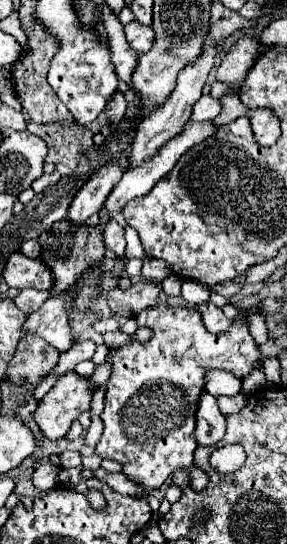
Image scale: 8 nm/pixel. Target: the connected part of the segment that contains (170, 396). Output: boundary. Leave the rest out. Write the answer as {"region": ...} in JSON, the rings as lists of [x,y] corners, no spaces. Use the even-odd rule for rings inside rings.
{"region":[[[154,305],[140,311],[136,323],[138,327],[148,327],[152,339],[146,343],[130,341],[108,353],[112,373],[106,381],[106,403],[100,415],[104,433],[96,445],[96,453],[118,461],[122,473],[144,489],[160,487],[180,467],[192,471],[192,485],[200,489],[208,485],[208,477],[194,469],[192,453],[198,447],[194,439],[194,415],[198,395],[206,385],[204,377],[212,369],[222,369],[244,379],[254,369],[262,369],[260,349],[248,331],[246,317],[232,319],[232,325],[224,333],[210,333],[196,309]]]}

